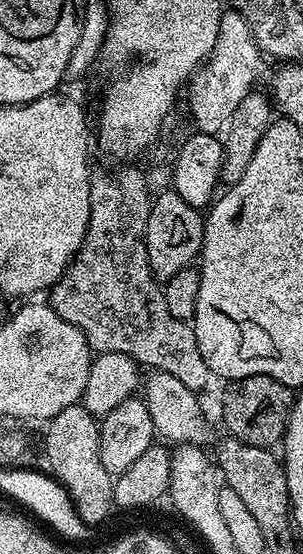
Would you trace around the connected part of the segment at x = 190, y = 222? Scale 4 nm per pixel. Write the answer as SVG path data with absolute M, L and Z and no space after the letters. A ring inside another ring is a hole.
M172 189L159 195L157 192L150 204L146 226L146 252L154 278L165 281L189 268L201 256L205 228L204 215L199 208L188 205L188 201Z

